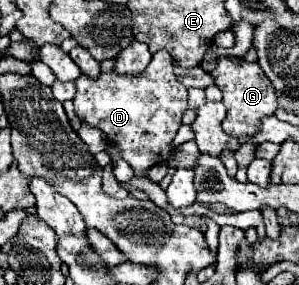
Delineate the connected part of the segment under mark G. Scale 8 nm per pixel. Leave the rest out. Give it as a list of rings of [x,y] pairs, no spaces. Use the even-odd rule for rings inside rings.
[[[222,56],[216,60],[216,68],[212,70],[212,78],[224,94],[222,102],[226,106],[228,114],[222,122],[222,128],[228,136],[242,138],[246,134],[256,132],[260,120],[266,116],[272,116],[274,110],[278,108],[276,90],[256,62],[246,62],[242,58],[224,58]]]

